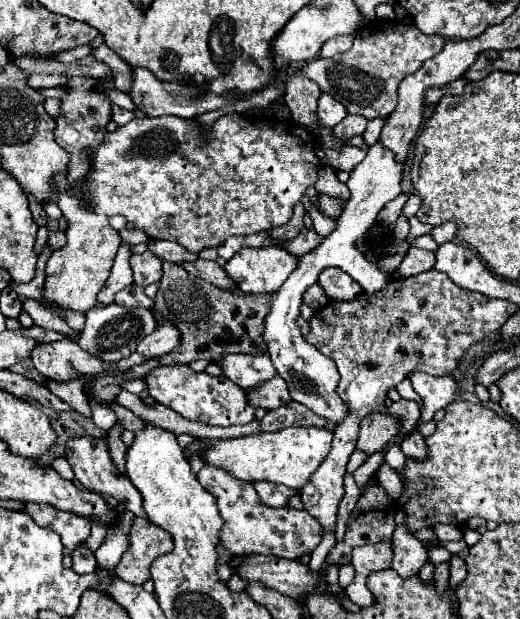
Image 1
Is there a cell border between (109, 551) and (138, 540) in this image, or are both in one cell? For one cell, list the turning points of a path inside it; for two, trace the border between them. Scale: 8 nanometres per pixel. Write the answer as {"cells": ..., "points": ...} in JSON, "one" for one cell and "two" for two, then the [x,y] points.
{"cells":"two","points":[[114,570],[114,568],[119,564],[120,558],[123,556],[123,553],[125,553],[125,551],[127,550],[128,528],[131,528],[134,517]]}

